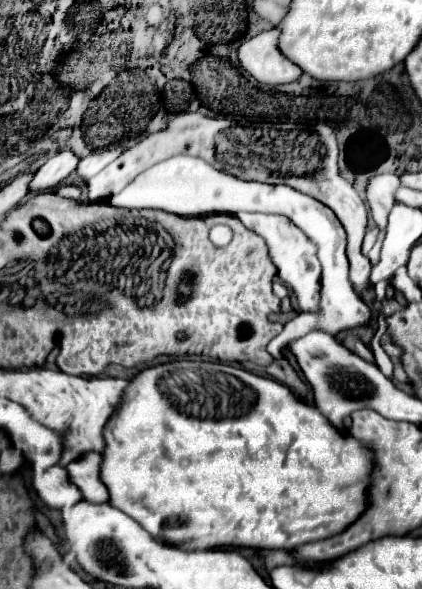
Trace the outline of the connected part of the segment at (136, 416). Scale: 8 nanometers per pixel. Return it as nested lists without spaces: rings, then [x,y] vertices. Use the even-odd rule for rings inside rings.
[[[174,361],[158,367],[150,367],[138,373],[128,385],[122,403],[110,417],[106,429],[106,449],[100,469],[100,477],[110,489],[110,505],[138,521],[156,541],[182,547],[186,551],[216,549],[216,547],[252,547],[252,549],[296,549],[304,543],[322,541],[334,533],[342,533],[346,525],[358,521],[358,513],[366,509],[366,485],[370,485],[370,473],[374,469],[374,451],[362,445],[356,437],[350,437],[346,429],[330,425],[330,421],[314,405],[300,401],[286,385],[254,375],[244,369],[236,369],[216,361]],[[244,385],[254,391],[254,403],[244,409]]]

